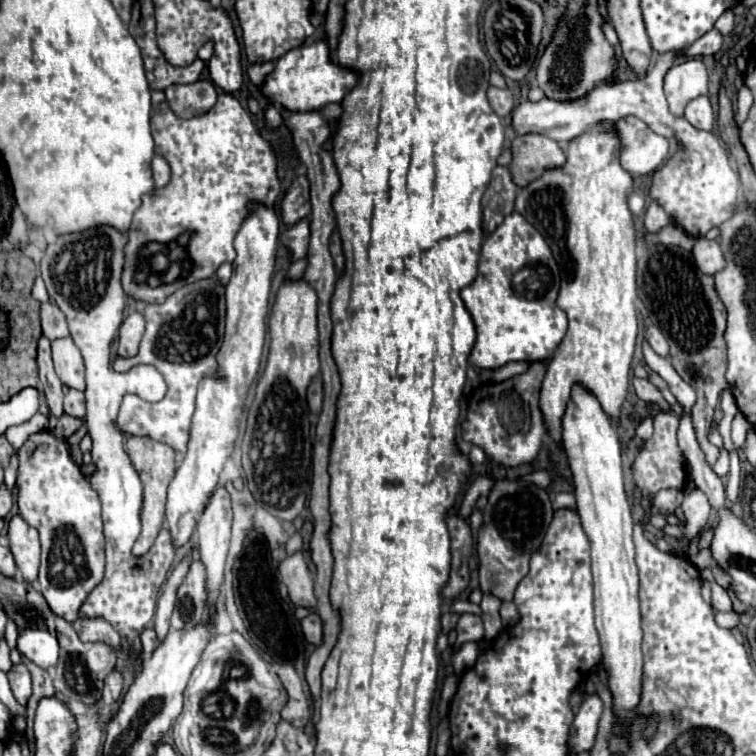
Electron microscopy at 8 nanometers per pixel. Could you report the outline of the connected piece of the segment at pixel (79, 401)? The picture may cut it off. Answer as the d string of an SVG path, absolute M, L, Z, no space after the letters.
M69 391L67 401L65 401L65 413L83 419L85 415L85 397L81 391Z

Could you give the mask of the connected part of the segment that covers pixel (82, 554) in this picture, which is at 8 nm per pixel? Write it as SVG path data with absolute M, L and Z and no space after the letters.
M49 429L29 435L29 439L15 449L15 455L19 457L19 515L39 531L41 539L39 591L53 613L67 621L77 621L85 597L103 579L105 537L101 501L89 485L89 479L73 463L69 443L55 437Z

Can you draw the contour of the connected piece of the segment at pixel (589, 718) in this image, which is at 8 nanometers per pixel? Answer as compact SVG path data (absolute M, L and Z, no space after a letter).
M585 695L585 701L581 703L571 727L569 735L571 751L579 753L579 751L589 751L593 747L601 713L603 713L603 701L597 695Z

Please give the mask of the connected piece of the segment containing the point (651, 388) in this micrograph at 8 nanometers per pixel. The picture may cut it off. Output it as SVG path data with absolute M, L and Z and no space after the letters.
M633 379L633 387L635 387L635 393L639 399L643 399L645 403L647 401L653 401L659 405L659 409L669 409L669 403L663 399L663 395L659 393L659 389L655 385L651 385L647 379Z

